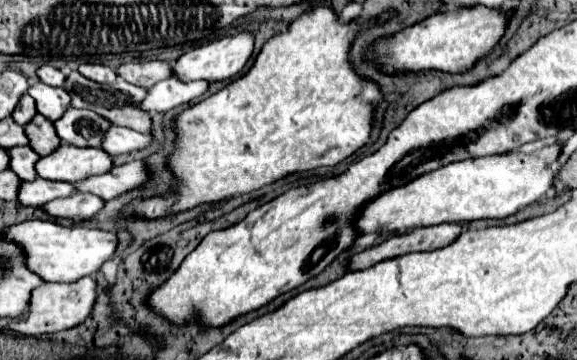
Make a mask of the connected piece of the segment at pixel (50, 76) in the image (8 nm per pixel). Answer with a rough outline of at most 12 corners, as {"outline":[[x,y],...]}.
{"outline":[[48,64],[38,68],[38,78],[48,86],[62,86],[66,76]]}

